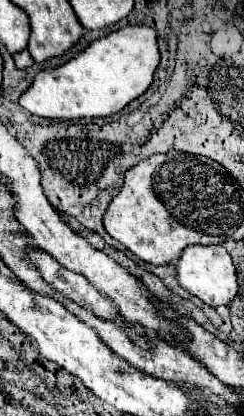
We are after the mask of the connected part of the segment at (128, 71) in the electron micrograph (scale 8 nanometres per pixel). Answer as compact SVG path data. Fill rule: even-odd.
M145 25L123 27L111 31L95 41L91 41L83 51L79 51L71 61L53 67L41 69L29 89L19 97L19 105L33 115L45 119L77 119L77 117L107 117L119 113L127 103L137 99L147 91L153 81L153 73L159 65L159 47L157 47L157 33Z

